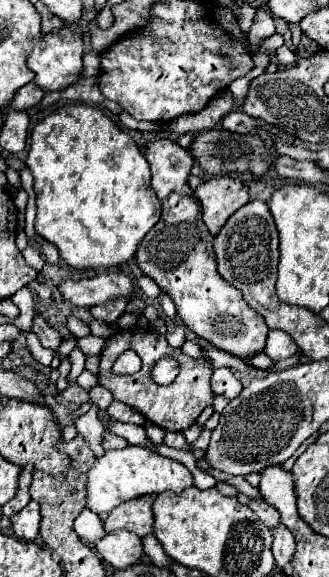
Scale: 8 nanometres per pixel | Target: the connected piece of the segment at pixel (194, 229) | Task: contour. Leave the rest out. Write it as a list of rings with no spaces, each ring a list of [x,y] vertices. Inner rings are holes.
[[[156,140],[144,154],[152,172],[152,188],[162,204],[162,216],[136,250],[140,270],[174,300],[178,316],[192,332],[236,358],[252,358],[264,350],[268,326],[264,318],[244,302],[238,288],[228,284],[216,270],[212,236],[186,184],[194,158],[172,140]]]

